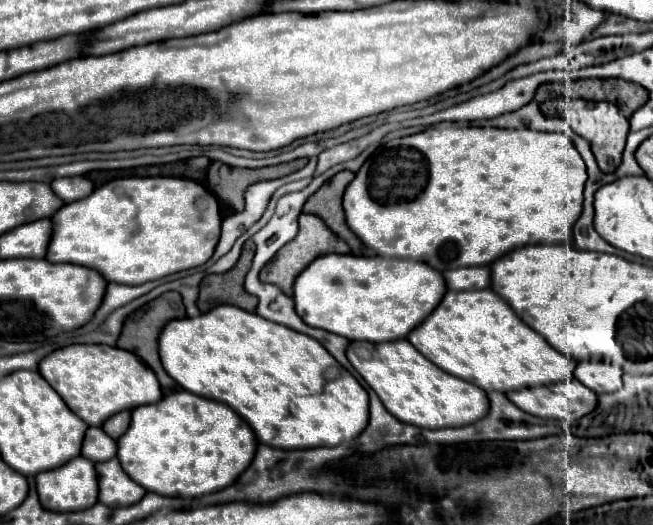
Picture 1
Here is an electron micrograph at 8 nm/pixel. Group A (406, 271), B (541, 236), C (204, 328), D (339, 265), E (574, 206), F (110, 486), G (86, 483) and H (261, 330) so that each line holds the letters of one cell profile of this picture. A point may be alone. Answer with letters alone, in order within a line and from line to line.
A D
B E
C H
F
G

